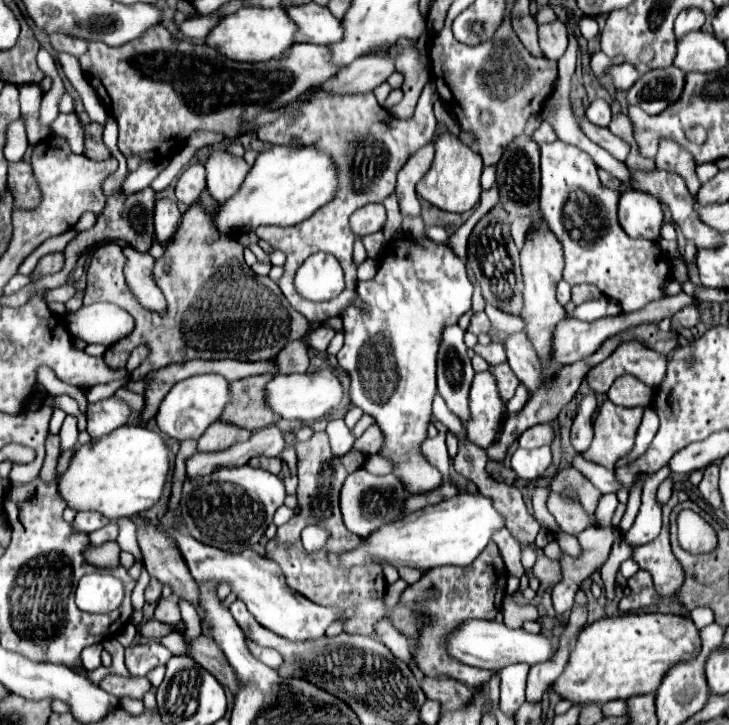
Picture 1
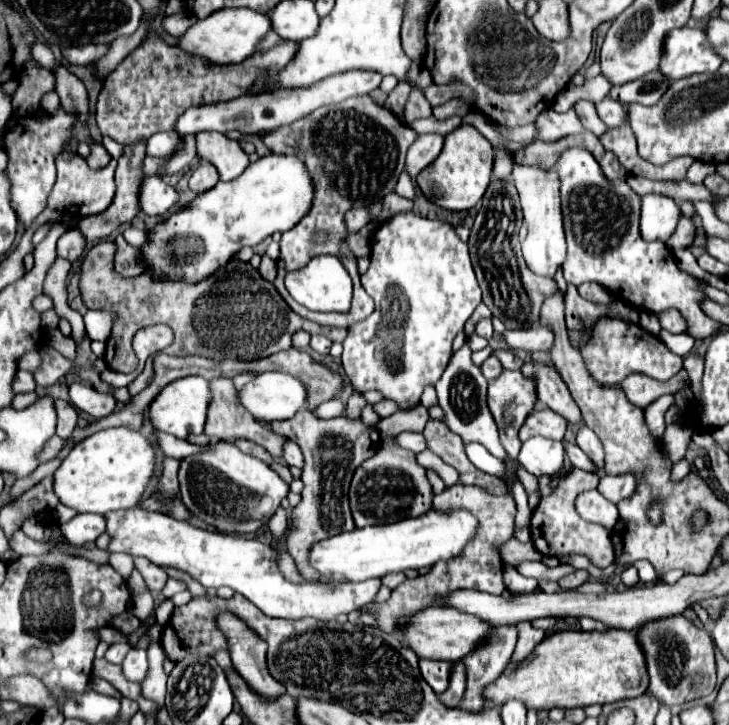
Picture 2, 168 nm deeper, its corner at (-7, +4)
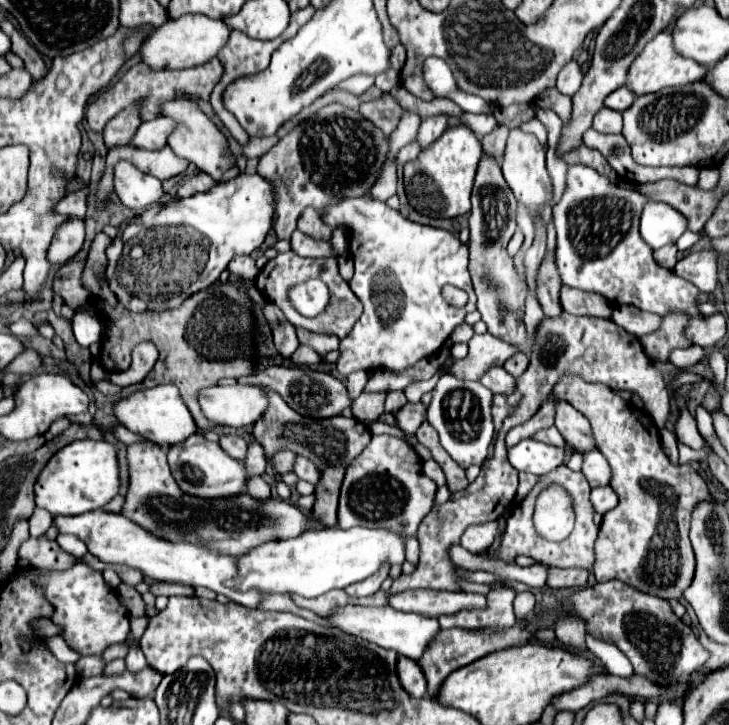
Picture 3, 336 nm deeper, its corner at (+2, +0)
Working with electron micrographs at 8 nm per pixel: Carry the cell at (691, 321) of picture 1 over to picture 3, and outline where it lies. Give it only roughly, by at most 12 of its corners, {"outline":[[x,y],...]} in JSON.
{"outline":[[634,306],[614,308],[610,320],[634,336],[652,334],[662,318]]}

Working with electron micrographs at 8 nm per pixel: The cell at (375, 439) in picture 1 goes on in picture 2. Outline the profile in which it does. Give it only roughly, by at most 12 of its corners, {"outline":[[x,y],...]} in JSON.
{"outline":[[425,406],[397,410],[375,428],[381,436],[423,432],[429,420]]}

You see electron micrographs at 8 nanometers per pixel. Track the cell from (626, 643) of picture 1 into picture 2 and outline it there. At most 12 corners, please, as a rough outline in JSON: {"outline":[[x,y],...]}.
{"outline":[[637,634],[547,636],[489,706],[609,704],[647,692]]}

